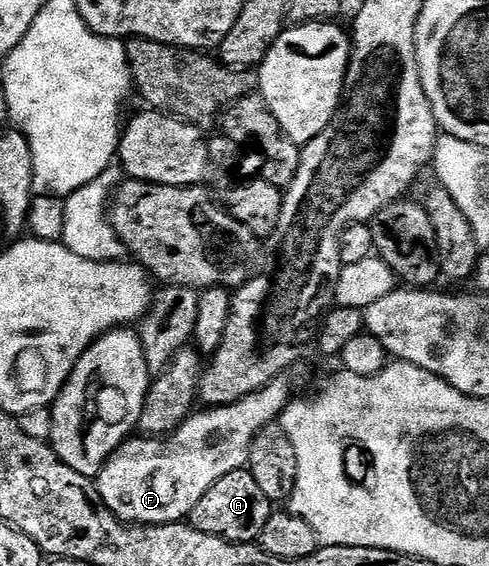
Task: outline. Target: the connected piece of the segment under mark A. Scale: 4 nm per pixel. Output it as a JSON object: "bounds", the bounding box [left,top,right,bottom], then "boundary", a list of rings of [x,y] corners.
{"bounds":[188,469,272,543],"boundary":[[[248,469],[236,472],[230,472],[227,476],[220,477],[218,481],[207,493],[197,502],[196,507],[192,509],[188,516],[190,526],[200,529],[200,533],[209,535],[219,535],[229,543],[253,543],[261,537],[261,531],[264,529],[272,514],[272,504],[268,497],[260,490],[260,485],[256,485],[256,477]]]}

